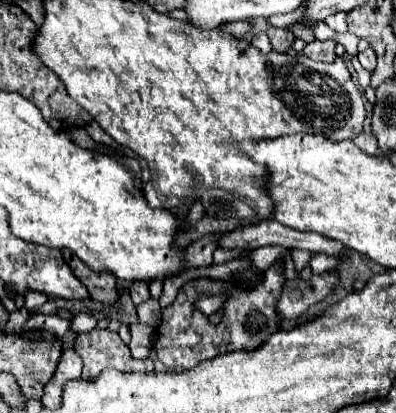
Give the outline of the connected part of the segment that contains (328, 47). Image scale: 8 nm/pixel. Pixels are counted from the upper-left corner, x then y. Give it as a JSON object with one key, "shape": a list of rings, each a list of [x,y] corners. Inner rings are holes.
{"shape":[[[325,40],[325,42],[309,42],[303,48],[303,56],[311,60],[321,60],[321,62],[333,62],[335,60],[335,40]]]}

